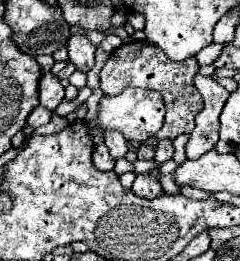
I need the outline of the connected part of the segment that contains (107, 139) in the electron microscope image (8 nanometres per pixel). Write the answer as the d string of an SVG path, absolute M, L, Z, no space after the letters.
M107 130L103 134L103 144L109 148L111 156L113 158L121 158L127 154L127 140L121 132L115 132L115 130Z

